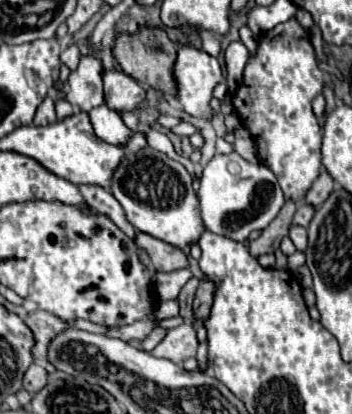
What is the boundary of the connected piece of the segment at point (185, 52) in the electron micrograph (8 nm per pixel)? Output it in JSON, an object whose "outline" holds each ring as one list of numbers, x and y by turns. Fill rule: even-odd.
{"outline":[[182,43,178,45,172,73,176,97,180,99,184,111,192,117,210,115,212,109,208,103,212,99,212,89,222,81,222,67,218,59,190,43]]}

